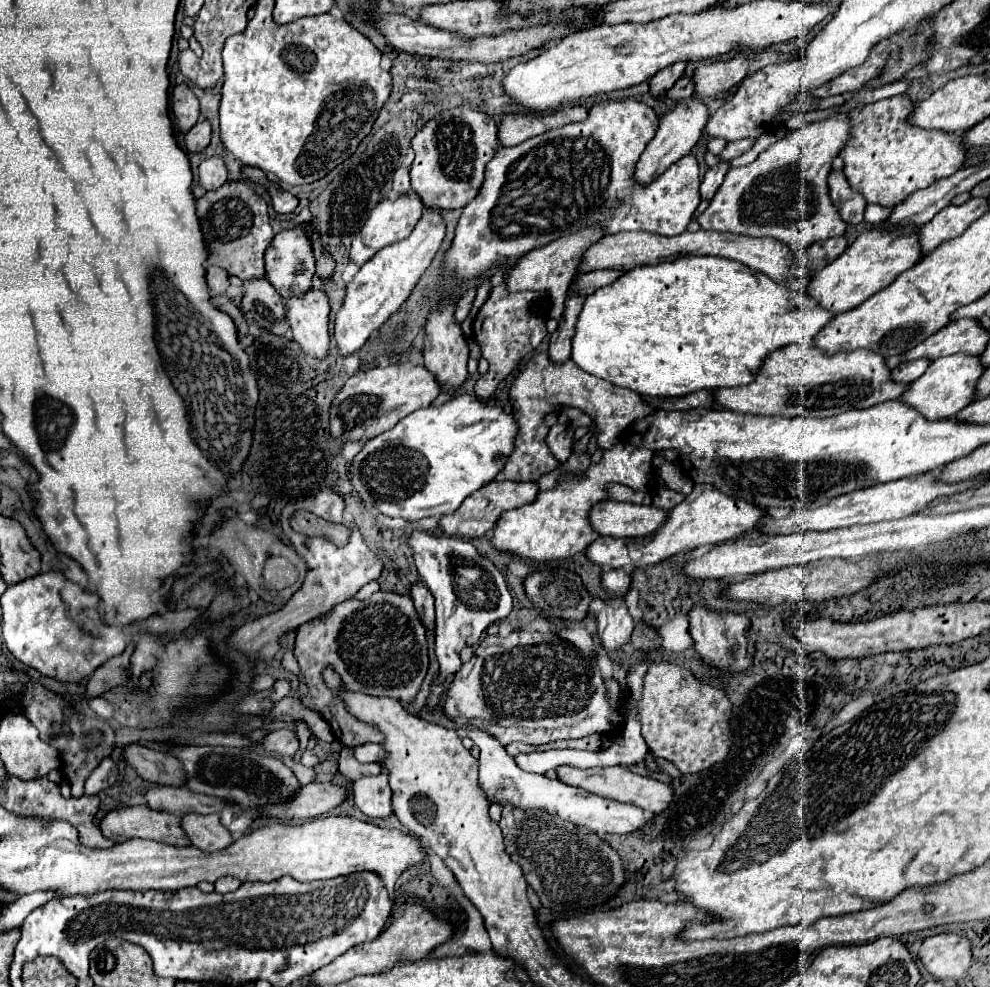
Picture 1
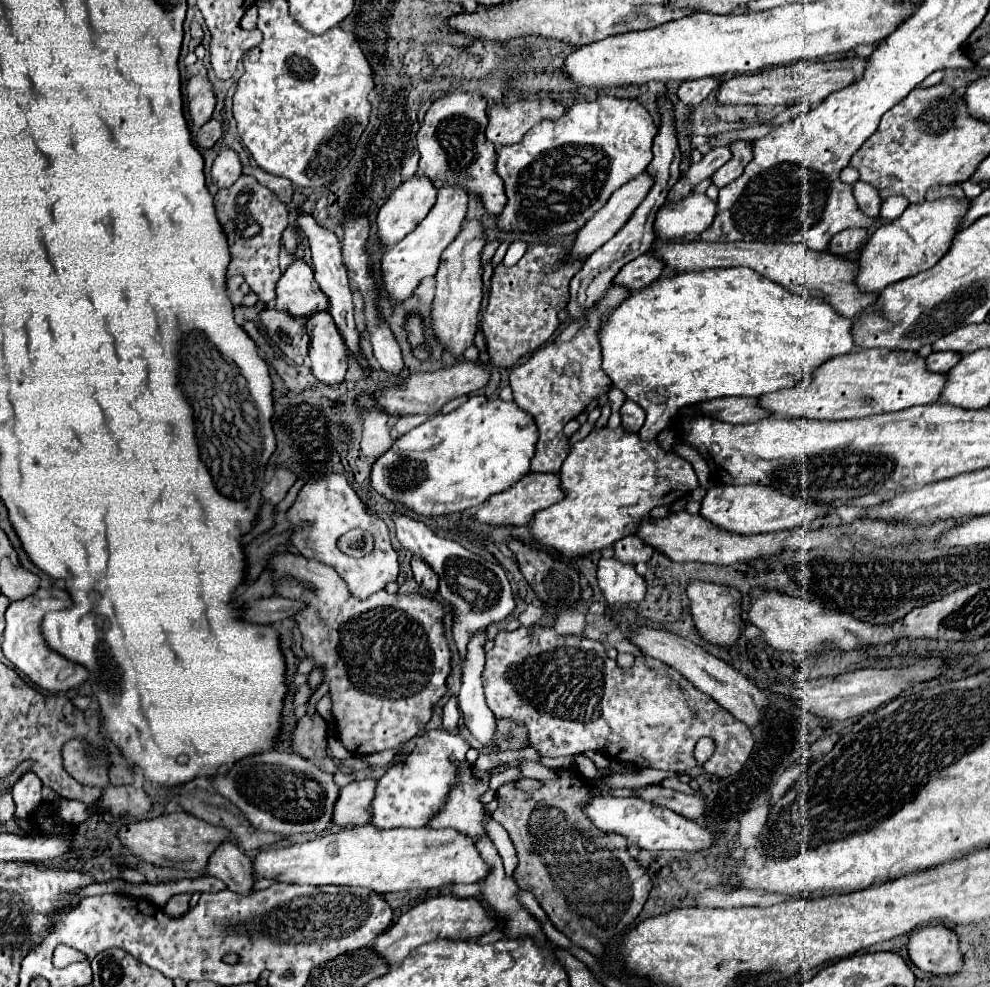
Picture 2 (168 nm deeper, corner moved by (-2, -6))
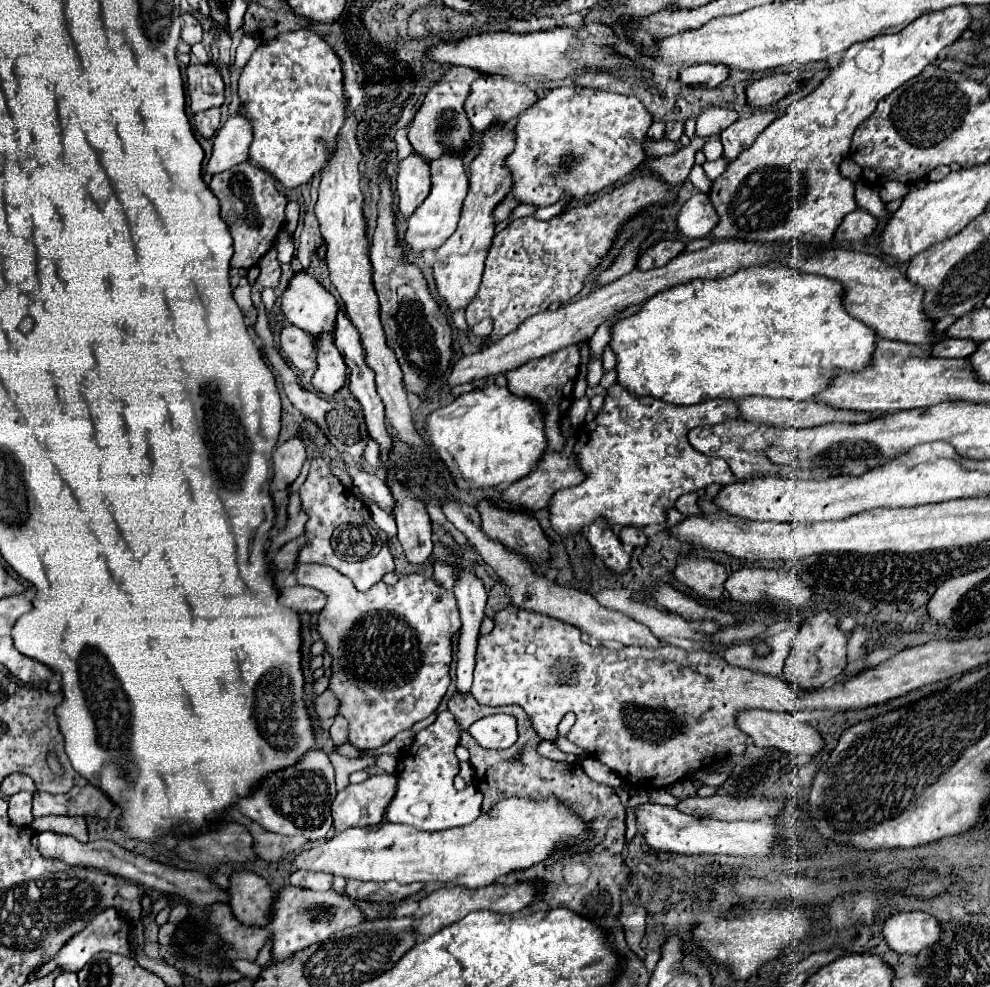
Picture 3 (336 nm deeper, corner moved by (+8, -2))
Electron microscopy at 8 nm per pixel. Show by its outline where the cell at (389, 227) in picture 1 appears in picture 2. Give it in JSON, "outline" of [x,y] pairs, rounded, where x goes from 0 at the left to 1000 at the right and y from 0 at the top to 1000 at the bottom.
{"outline":[[[416,177],[414,181],[410,181],[382,214],[380,228],[382,228],[382,240],[384,240],[386,250],[396,250],[402,244],[406,244],[414,234],[418,234],[420,228],[438,210],[438,206],[440,206],[440,189],[434,185],[434,181],[430,181],[430,177],[426,177],[426,179]]]}

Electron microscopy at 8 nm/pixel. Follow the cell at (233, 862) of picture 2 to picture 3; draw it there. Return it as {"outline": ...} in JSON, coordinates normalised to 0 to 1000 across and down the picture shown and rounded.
{"outline":[[[236,882],[232,887],[232,919],[236,927],[251,937],[269,935],[269,927],[273,923],[277,905],[273,897],[255,882]]]}

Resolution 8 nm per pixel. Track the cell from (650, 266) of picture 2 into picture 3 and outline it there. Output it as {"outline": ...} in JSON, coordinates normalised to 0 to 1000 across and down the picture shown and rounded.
{"outline":[[[667,244],[659,250],[655,250],[642,264],[642,273],[657,275],[663,271],[671,271],[675,264],[679,264],[683,258],[687,258],[691,252],[689,244]]]}

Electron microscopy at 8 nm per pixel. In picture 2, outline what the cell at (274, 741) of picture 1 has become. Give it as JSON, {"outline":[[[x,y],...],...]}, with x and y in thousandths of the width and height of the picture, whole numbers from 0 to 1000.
{"outline":[[[321,722],[307,724],[303,728],[301,739],[297,743],[297,759],[305,767],[323,775],[325,779],[339,783],[339,775],[329,767],[329,759],[331,759],[329,728],[323,726]]]}

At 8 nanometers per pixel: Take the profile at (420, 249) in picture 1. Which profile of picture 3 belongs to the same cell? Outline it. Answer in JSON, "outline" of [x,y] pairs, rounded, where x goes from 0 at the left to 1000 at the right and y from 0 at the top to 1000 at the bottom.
{"outline":[[[446,157],[444,161],[434,165],[434,175],[436,175],[434,198],[428,202],[428,206],[412,222],[412,230],[408,236],[408,246],[418,256],[426,256],[430,252],[442,252],[459,236],[461,226],[465,222],[467,204],[473,196],[473,179],[471,179],[469,169],[467,169],[467,159]]]}

